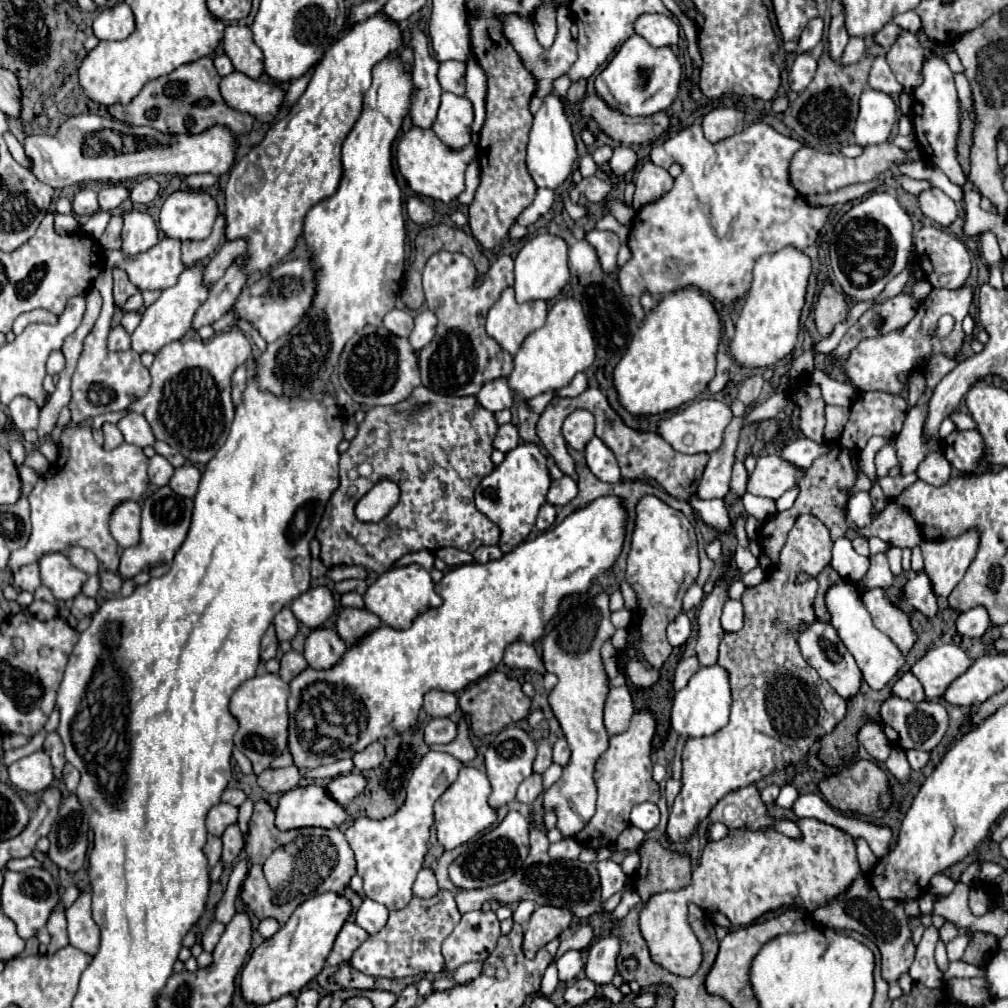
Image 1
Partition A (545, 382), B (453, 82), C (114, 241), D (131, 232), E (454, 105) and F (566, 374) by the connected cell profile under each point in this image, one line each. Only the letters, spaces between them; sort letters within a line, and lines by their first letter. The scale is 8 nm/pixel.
A F
B
C
D
E

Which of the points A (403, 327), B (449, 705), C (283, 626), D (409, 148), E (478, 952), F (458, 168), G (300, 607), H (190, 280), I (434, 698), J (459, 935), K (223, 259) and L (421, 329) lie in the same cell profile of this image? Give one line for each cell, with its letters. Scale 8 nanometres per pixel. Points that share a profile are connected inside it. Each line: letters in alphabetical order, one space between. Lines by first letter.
A
B I
C
D F
E J
G
H
K
L

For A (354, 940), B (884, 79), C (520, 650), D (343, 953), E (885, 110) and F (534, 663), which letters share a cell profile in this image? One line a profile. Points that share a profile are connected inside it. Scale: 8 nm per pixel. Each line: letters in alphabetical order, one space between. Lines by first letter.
A D
B
C F
E

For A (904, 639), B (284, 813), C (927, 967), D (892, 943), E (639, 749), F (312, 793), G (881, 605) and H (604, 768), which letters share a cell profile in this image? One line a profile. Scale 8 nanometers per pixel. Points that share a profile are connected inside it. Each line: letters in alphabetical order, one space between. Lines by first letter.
A G
B F
C
D
E H

